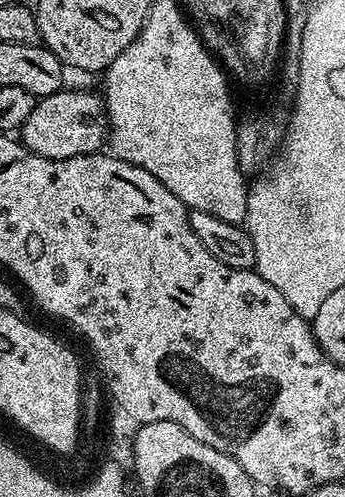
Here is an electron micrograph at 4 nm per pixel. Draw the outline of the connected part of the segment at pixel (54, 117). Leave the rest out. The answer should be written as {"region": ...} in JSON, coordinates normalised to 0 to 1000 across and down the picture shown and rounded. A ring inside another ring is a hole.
{"region":[[[177,179],[107,197],[87,235],[58,254],[52,278],[81,304],[136,320],[275,312],[313,276],[313,225],[301,201],[267,183]]]}

